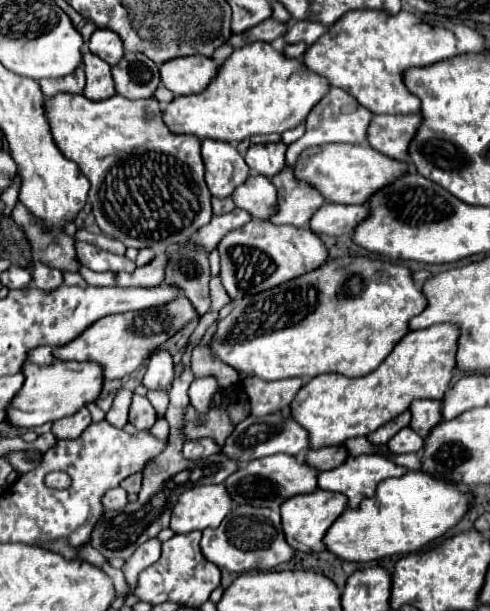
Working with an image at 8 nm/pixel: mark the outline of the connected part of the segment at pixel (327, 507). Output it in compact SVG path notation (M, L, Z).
M316 490L310 494L298 494L294 498L288 498L282 506L280 506L280 514L282 514L282 530L286 536L286 542L300 552L322 552L322 538L326 534L326 530L334 524L334 520L344 512L346 508L346 498L342 494L334 494L334 492L326 492L326 490Z

